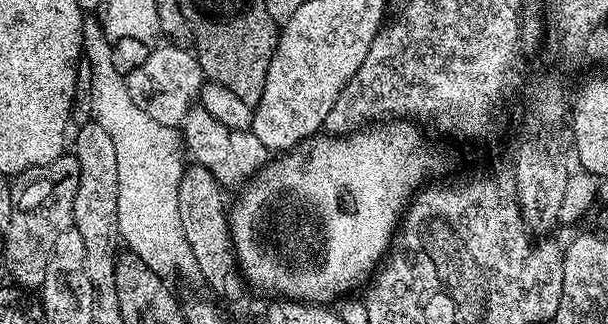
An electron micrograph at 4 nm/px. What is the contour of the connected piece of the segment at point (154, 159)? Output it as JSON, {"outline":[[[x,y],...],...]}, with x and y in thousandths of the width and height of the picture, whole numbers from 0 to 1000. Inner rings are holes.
{"outline":[[[137,59],[135,157],[151,241],[148,352],[153,380],[171,389],[191,448],[197,565],[192,698],[199,744],[260,852],[281,858],[293,846],[316,877],[327,873],[332,846],[296,676],[294,568],[306,512],[299,500],[303,432],[298,410],[257,377],[217,312],[206,231],[194,222],[184,191],[184,127],[171,105],[166,59]]]}

